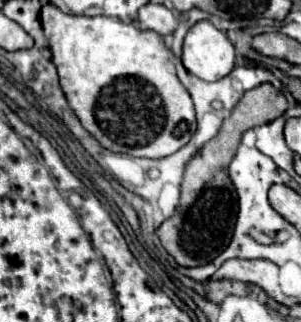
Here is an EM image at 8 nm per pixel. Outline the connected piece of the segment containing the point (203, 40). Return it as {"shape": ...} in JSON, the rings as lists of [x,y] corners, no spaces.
{"shape":[[[199,21],[185,35],[181,59],[191,75],[217,81],[233,71],[235,49],[223,31],[209,21]]]}

